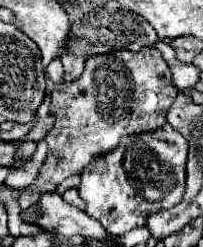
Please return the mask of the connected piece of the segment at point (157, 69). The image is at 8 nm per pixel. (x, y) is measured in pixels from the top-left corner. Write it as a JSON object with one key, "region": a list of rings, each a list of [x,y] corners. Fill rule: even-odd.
{"region":[[[143,49],[135,55],[131,51],[115,51],[87,59],[79,79],[61,83],[51,93],[49,115],[55,117],[55,125],[45,137],[49,153],[33,187],[21,189],[19,205],[27,209],[35,205],[43,193],[53,193],[69,175],[79,175],[95,155],[105,155],[115,149],[123,135],[149,133],[163,127],[177,93],[179,89],[173,87],[169,67],[157,49]]]}

